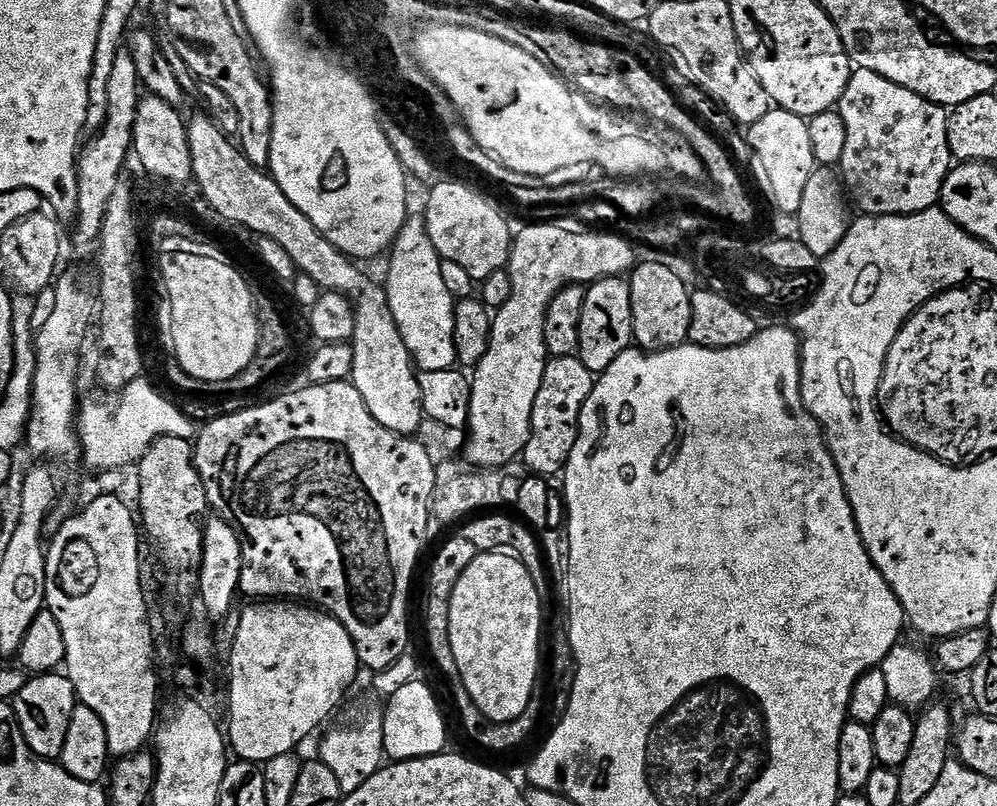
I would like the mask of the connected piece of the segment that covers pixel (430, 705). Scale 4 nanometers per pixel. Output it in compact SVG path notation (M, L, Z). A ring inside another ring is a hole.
M415 678L387 697L384 707L384 755L389 761L417 760L423 756L439 756L445 751L448 728L440 713L440 704L428 684Z

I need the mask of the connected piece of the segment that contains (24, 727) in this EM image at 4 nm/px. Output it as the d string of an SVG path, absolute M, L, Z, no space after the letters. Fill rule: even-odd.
M36 674L22 686L14 699L18 726L30 750L42 760L59 761L62 746L66 746L66 730L78 706L74 686L64 674Z

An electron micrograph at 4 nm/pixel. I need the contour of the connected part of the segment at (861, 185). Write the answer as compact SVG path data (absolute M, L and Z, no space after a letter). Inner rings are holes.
M856 68L852 73L850 82L846 86L846 90L842 94L838 110L842 114L842 122L846 122L846 150L842 153L842 158L838 165L838 172L842 177L842 182L844 178L844 184L848 187L848 192L852 195L853 202L861 208L859 211L863 213L863 215L909 216L910 214L925 212L939 205L944 179L948 177L948 173L951 172L954 167L954 157L950 150L950 142L948 141L949 109L942 107L940 104L930 102L918 94L914 94L914 90L906 90L906 86L898 86L894 82L882 78L882 74L874 74L865 68Z

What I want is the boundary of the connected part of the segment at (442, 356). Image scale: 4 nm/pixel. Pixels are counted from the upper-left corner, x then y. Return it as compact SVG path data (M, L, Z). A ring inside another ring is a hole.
M409 215L396 235L387 260L386 291L390 314L394 314L394 322L402 334L402 342L406 342L406 350L412 356L413 364L420 372L455 369L458 364L454 346L456 304L450 290L446 290L441 258L438 250L434 250L434 242L430 242L423 215Z

